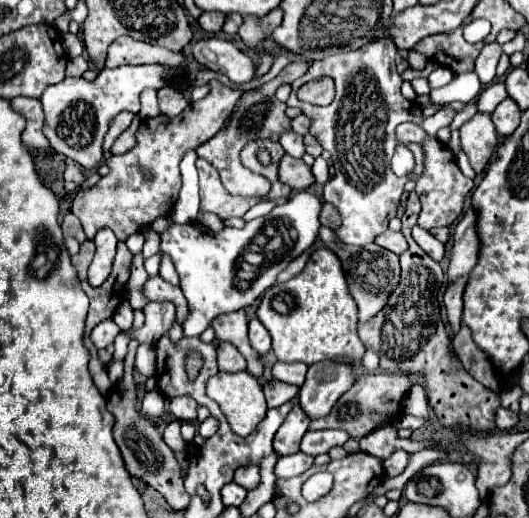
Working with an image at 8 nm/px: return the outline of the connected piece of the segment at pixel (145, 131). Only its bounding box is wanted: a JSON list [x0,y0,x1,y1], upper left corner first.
[71,81,241,241]

